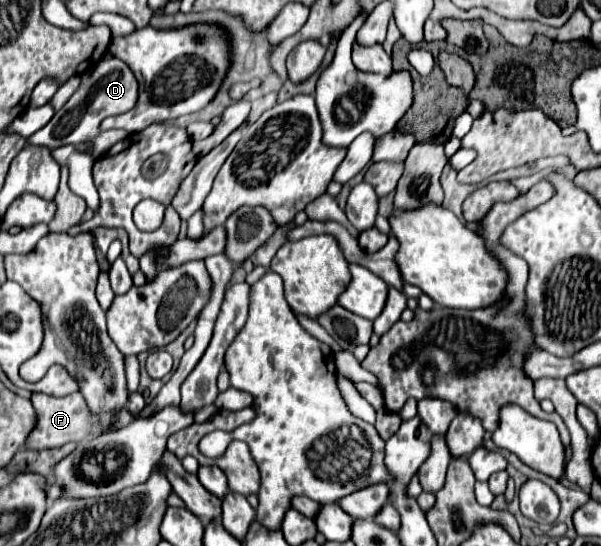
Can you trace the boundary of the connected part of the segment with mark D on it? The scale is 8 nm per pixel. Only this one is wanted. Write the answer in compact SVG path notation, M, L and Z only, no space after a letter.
M120 59L100 61L96 65L96 69L82 75L82 85L74 93L74 99L70 99L54 115L54 119L50 119L50 123L46 127L42 127L40 131L36 131L28 141L32 145L44 145L50 151L56 147L62 147L62 145L78 145L82 141L92 141L94 149L91 154L98 159L106 154L112 145L129 136L126 131L121 129L112 129L116 131L102 133L98 129L100 121L108 115L118 115L118 113L130 111L136 105L136 101L138 101L138 81L134 79L134 73L130 71L130 67L126 67L126 63L122 63Z

